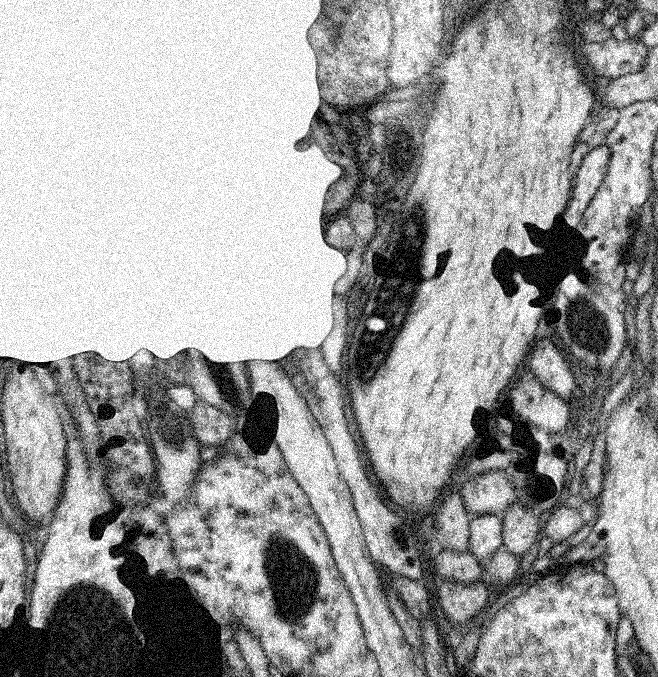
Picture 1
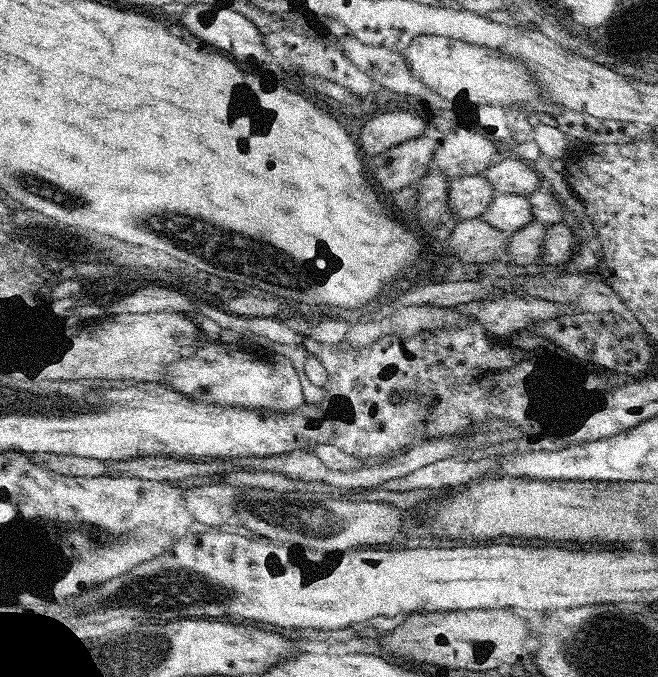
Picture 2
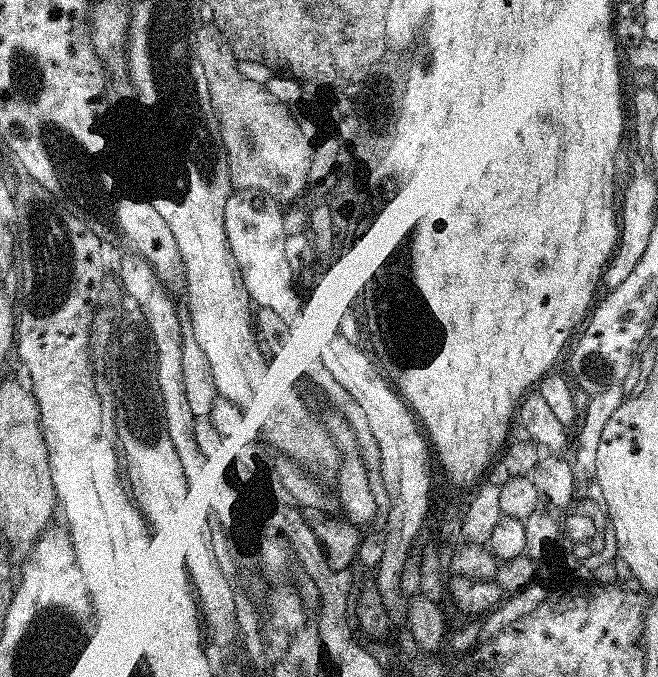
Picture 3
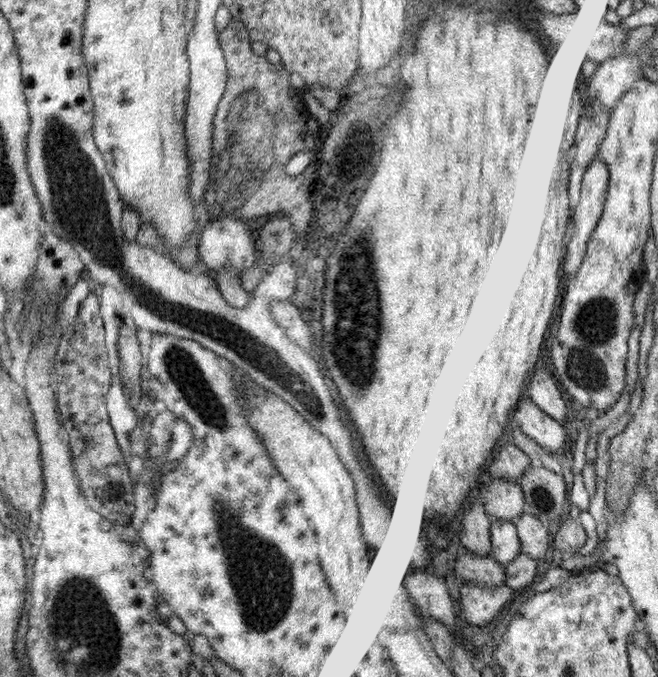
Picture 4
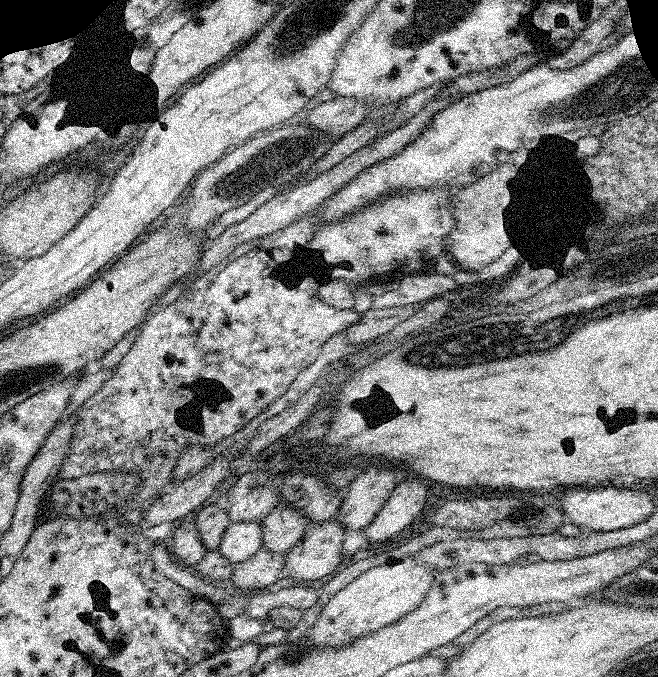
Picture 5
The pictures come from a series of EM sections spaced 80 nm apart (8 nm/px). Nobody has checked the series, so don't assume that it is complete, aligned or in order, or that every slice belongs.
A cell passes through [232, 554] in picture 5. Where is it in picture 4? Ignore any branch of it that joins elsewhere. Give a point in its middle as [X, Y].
[506, 545]

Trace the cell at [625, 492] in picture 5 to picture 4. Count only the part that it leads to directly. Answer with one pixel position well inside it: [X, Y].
[592, 203]

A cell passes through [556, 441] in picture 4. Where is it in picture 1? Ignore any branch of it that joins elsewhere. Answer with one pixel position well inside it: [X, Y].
[541, 408]

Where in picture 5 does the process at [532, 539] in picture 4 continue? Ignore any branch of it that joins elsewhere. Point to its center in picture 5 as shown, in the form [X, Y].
[259, 573]

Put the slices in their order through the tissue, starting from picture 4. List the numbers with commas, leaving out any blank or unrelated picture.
4, 1, 3, 2, 5

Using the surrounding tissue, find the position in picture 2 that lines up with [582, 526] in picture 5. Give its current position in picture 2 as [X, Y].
[252, 29]

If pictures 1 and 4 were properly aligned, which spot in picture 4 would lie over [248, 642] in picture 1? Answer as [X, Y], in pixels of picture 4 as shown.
[214, 650]

